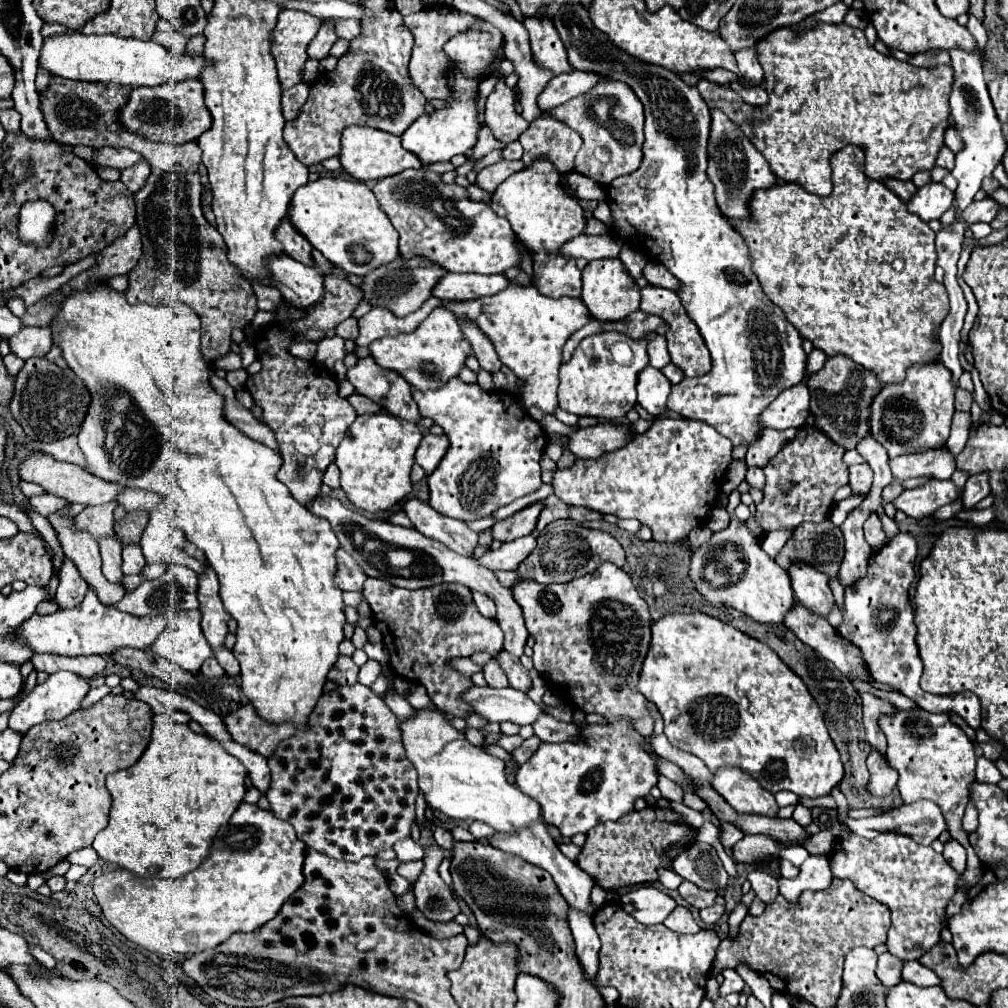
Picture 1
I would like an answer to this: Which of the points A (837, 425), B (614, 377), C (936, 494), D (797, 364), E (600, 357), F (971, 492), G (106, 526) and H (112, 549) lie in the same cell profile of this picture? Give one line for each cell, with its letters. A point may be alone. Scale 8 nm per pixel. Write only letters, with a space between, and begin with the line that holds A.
A
B E
C
D
F
G
H

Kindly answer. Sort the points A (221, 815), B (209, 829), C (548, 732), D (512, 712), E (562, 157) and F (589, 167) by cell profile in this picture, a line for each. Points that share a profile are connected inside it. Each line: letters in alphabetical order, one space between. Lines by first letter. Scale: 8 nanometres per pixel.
A B
C
D
E
F

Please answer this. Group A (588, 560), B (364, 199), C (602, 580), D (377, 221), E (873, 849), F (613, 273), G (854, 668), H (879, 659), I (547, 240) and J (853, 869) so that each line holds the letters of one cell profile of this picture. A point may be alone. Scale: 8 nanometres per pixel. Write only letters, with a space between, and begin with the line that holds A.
A
B D
C
E J
F
G
H
I

